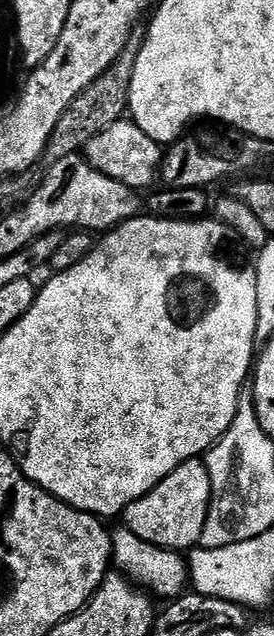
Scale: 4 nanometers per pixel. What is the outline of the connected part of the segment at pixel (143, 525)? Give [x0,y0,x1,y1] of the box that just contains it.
[123,458,212,552]

